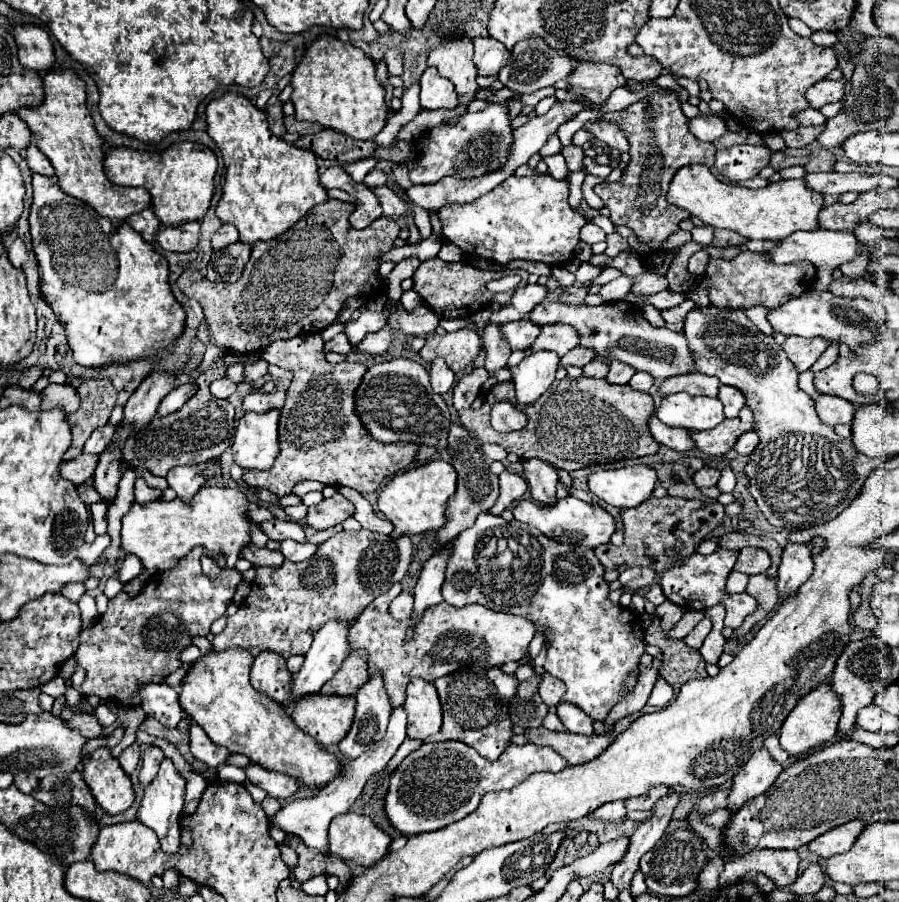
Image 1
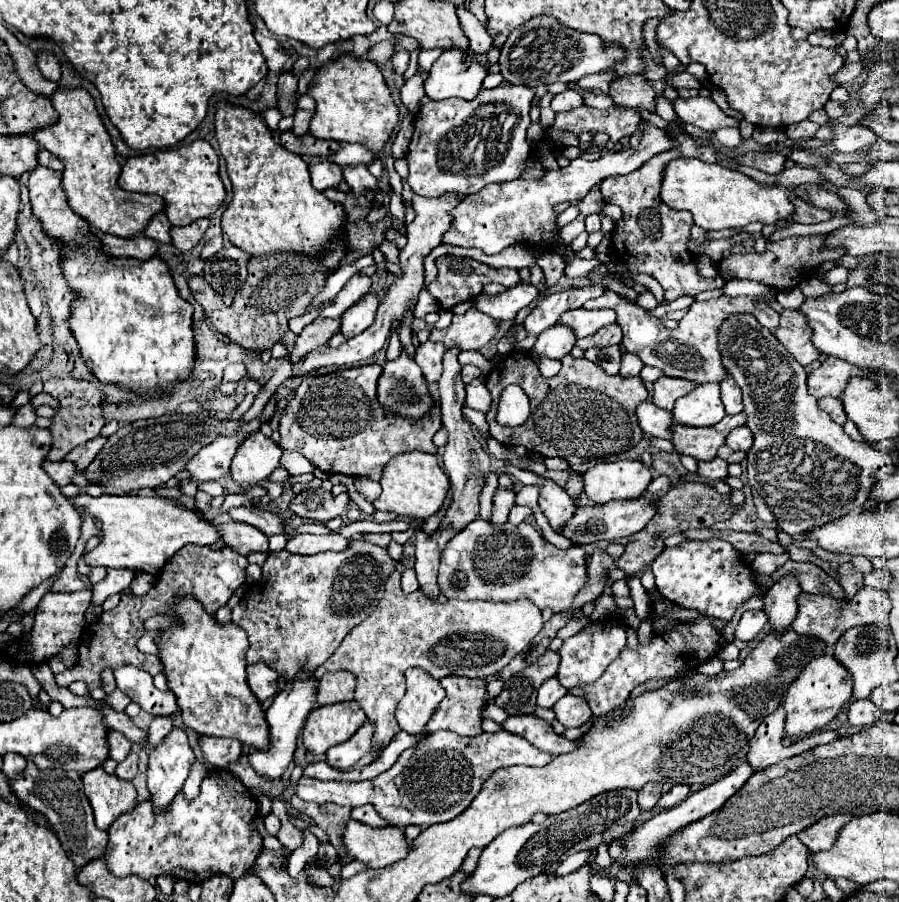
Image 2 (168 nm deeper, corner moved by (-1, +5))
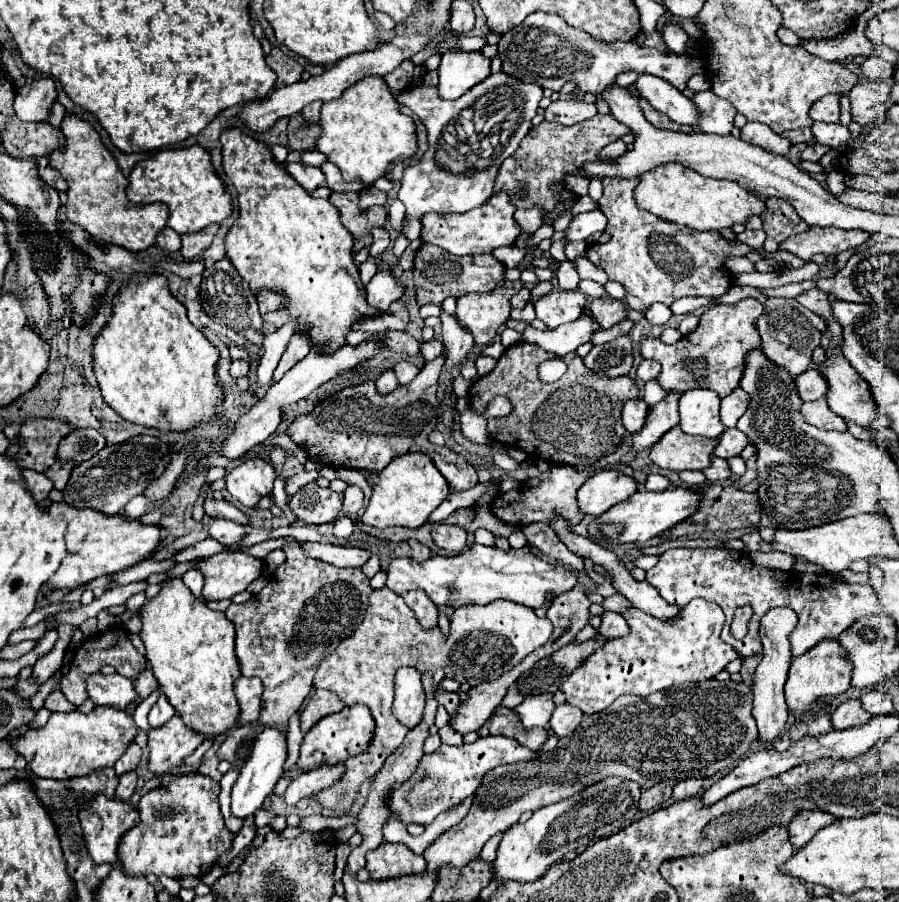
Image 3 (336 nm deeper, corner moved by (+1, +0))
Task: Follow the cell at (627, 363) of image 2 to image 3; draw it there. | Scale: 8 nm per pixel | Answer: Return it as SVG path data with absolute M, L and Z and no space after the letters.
M643 360L641 364L639 364L639 368L637 368L637 378L641 378L641 380L651 380L651 378L657 378L657 374L659 374L659 370L661 370L661 366L655 362L655 360Z

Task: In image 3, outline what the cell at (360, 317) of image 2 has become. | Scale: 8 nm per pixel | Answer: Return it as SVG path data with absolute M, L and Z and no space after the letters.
M389 270L377 272L371 278L371 282L365 286L365 290L367 290L367 302L369 302L369 306L375 306L379 312L385 312L403 294L401 284L395 282L395 278L391 276Z

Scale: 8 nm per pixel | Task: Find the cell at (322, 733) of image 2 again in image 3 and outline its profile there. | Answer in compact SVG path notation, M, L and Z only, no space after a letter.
M345 706L341 712L329 714L325 718L321 718L321 722L317 722L303 738L301 744L301 756L297 760L297 766L301 770L313 770L321 764L335 764L339 760L347 760L355 754L365 752L369 740L373 738L373 716L365 706Z

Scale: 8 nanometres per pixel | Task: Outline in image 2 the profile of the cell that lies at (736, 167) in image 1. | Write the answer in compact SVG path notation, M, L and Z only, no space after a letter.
M721 127L721 129L715 129L713 131L713 137L715 141L727 151L737 151L739 145L743 143L743 137L739 135L739 129L733 129L733 127Z

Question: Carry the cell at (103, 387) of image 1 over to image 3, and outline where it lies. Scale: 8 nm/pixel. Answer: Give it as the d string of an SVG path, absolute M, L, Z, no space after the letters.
M31 418L21 426L19 438L21 438L21 452L17 458L21 458L19 466L45 472L49 466L57 460L57 446L61 444L61 438L69 434L75 426L71 422L65 422L65 418Z

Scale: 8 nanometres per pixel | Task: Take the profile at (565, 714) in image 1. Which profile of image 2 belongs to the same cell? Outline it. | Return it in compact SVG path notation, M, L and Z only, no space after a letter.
M567 693L563 699L559 699L555 703L553 711L555 711L557 721L563 727L581 727L591 717L591 709L589 709L587 701L581 697L575 697L571 693Z

